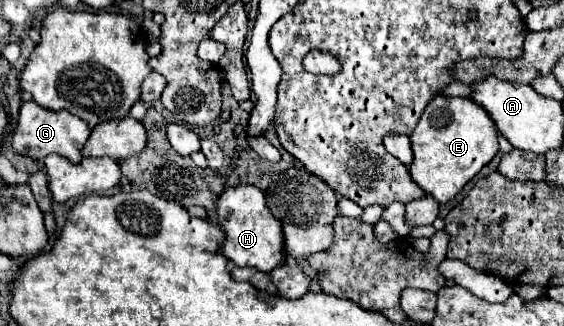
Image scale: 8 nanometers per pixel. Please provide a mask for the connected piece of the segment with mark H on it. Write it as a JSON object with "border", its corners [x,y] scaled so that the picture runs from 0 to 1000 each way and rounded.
{"border":[[[417,571],[402,577],[385,607],[388,687],[399,706],[402,730],[392,748],[392,773],[417,804],[420,816],[449,816],[463,834],[477,834],[488,816],[502,816],[509,804],[509,767],[502,761],[502,693],[480,656],[470,589],[456,571]]]}

